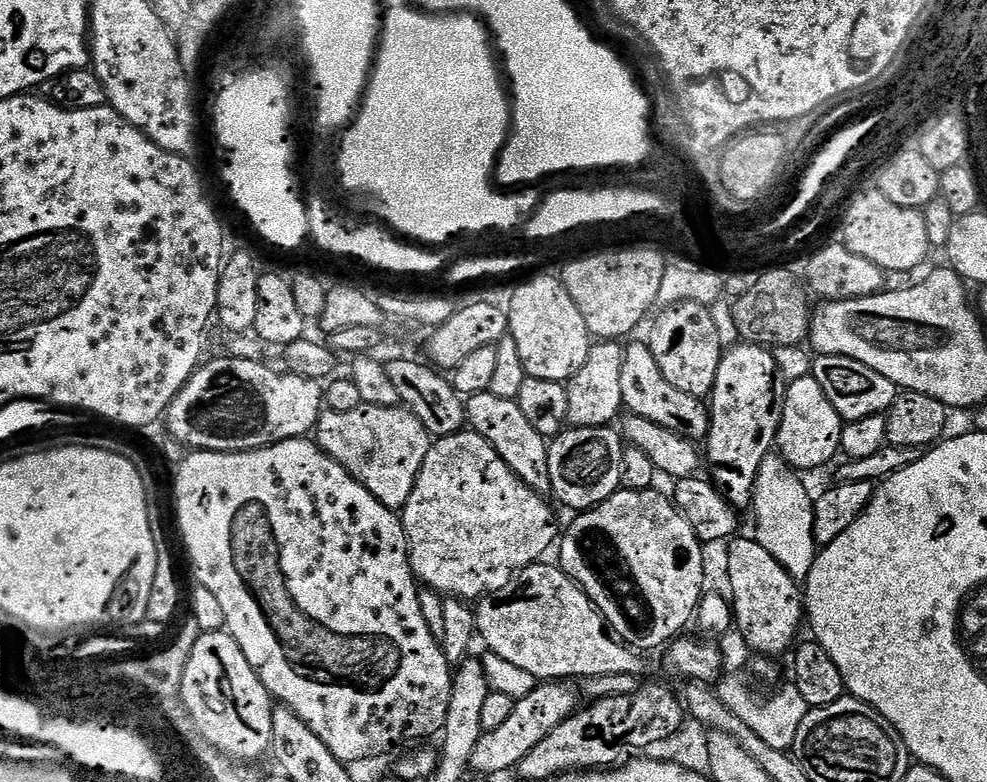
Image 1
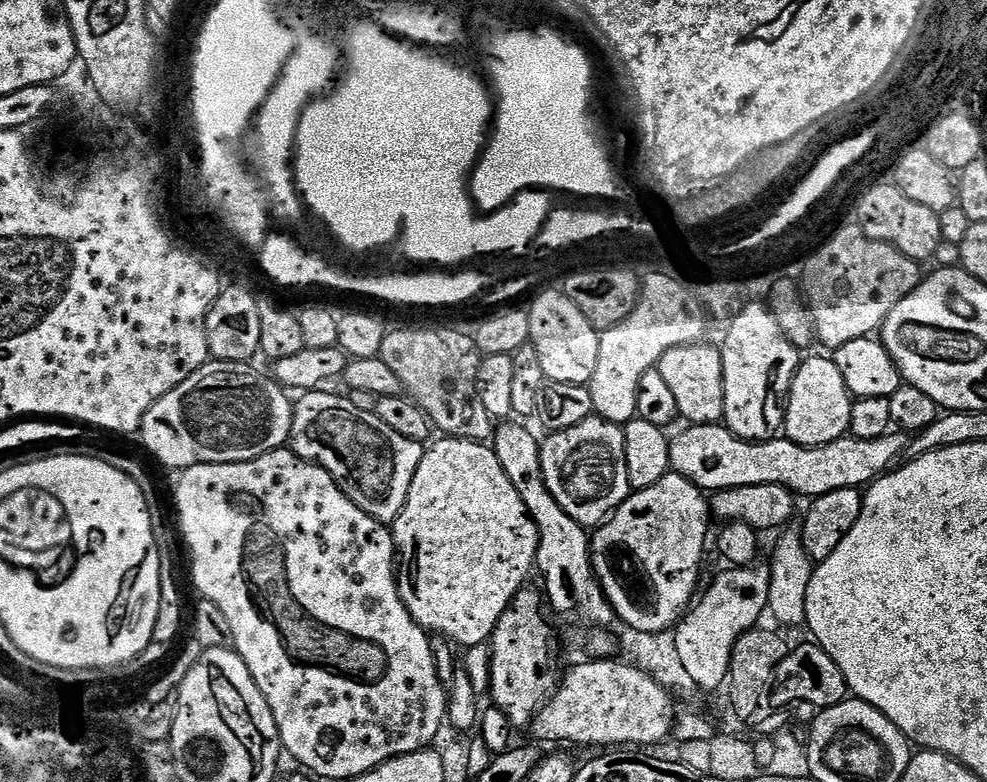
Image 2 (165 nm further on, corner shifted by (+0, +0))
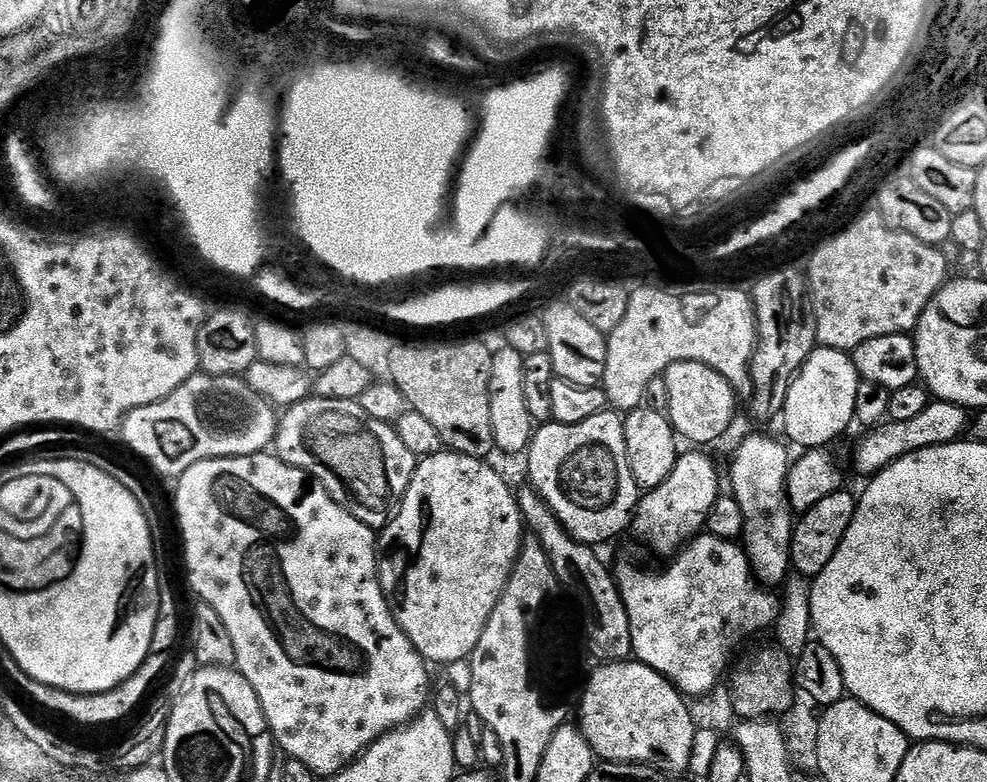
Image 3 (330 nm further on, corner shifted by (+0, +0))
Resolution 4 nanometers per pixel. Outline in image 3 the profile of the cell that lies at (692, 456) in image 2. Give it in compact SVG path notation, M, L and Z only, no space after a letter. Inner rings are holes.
M933 399L926 406L926 410L922 410L922 414L918 414L906 422L885 422L871 429L865 435L868 437L861 442L860 449L856 452L856 460L860 463L861 470L865 472L865 477L871 478L906 454L926 450L930 446L939 444L956 443L965 435L969 424L969 413L962 405Z

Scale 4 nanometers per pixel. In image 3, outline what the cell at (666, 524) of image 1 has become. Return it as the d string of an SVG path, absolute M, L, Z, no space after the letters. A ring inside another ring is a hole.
M681 451L677 455L674 470L670 470L670 478L662 486L647 489L641 495L634 513L634 528L656 544L680 546L693 539L707 525L710 506L722 494L716 464L704 453L707 451L688 451L692 452Z

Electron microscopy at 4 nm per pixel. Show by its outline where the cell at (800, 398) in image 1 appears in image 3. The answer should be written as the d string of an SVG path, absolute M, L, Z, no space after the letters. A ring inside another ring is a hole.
M819 346L813 348L812 353L806 358L806 362L801 366L796 377L792 379L782 409L784 432L797 444L797 449L807 450L831 445L831 440L838 439L848 427L853 427L856 418L854 398L858 395L860 382L860 375L856 373L856 367L849 353Z

